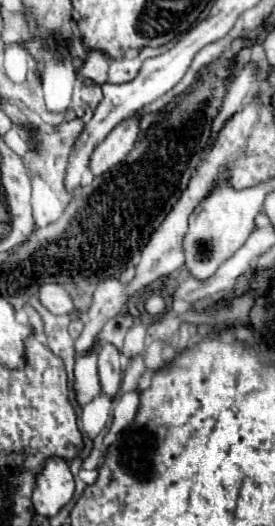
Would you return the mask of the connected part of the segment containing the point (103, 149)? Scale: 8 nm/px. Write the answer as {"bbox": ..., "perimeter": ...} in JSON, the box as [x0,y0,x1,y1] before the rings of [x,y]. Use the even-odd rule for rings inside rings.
{"bbox":[90,116,140,176],"perimeter":[[[134,116],[122,120],[92,152],[90,172],[94,176],[102,176],[104,172],[118,166],[134,148],[138,134],[140,134],[140,128]]]}

